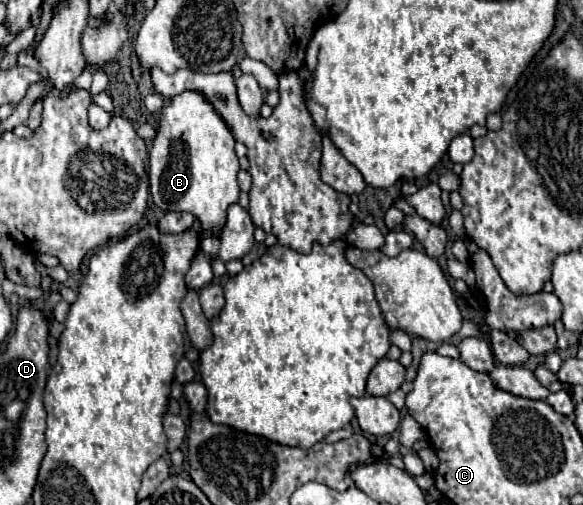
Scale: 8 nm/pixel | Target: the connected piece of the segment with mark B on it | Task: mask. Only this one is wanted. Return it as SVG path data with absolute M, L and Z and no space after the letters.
M185 91L169 101L169 105L161 111L157 137L153 141L153 149L149 153L149 187L153 195L153 203L163 211L191 211L201 221L201 233L215 231L223 227L225 211L231 203L239 199L239 159L235 155L235 137L231 129L221 121L221 115L213 109L213 103L205 99L203 93Z

